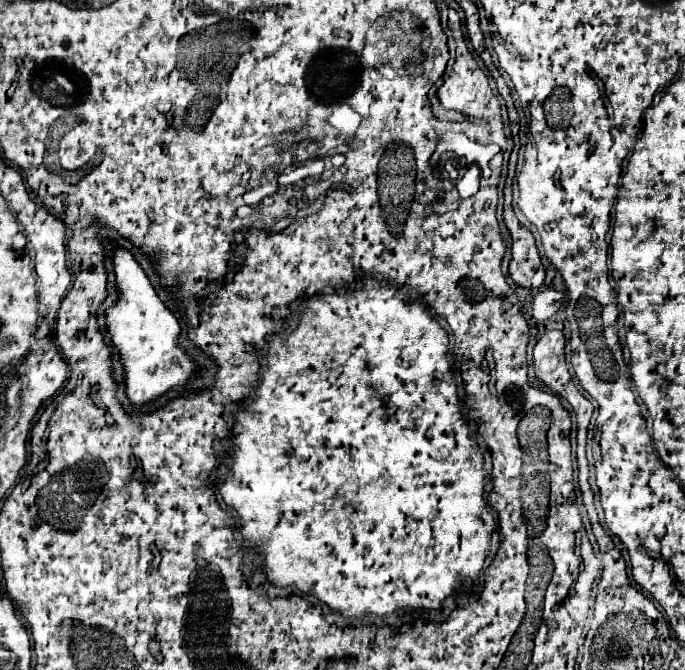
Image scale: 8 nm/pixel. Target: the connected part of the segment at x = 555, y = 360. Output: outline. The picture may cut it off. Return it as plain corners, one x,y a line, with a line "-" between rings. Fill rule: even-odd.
547,331
545,335
541,335
541,339
537,341
535,349
533,349
533,363
535,363
535,373
537,377
557,395
561,395
563,399
567,399
567,403
573,407
575,411
575,417
577,417
577,461
579,461
579,489
581,489
581,495
583,495
583,503
585,503
585,509
589,513
589,519
591,519
591,525
593,525
593,535
595,535
595,541
611,541
611,537
603,531
603,527
599,525
599,519
597,519
597,513
595,513
595,505
593,505
593,493
591,493
591,487
589,487
589,481
587,481
587,473
589,473
589,463
587,463
587,457
585,457
585,439
587,439
587,425
589,425
589,419
593,415
593,405
589,399
585,399
581,395
581,391
575,387
573,383
573,377
567,369
567,363
565,363
565,335
563,331

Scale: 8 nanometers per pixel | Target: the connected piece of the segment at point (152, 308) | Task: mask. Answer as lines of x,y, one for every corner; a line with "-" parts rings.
125,249
115,253
115,277
119,285
119,299
107,311
107,327
113,345
119,349
127,377
127,397
133,405
143,405
175,385
195,381
197,365
177,347
179,323
173,313
161,303
147,275

